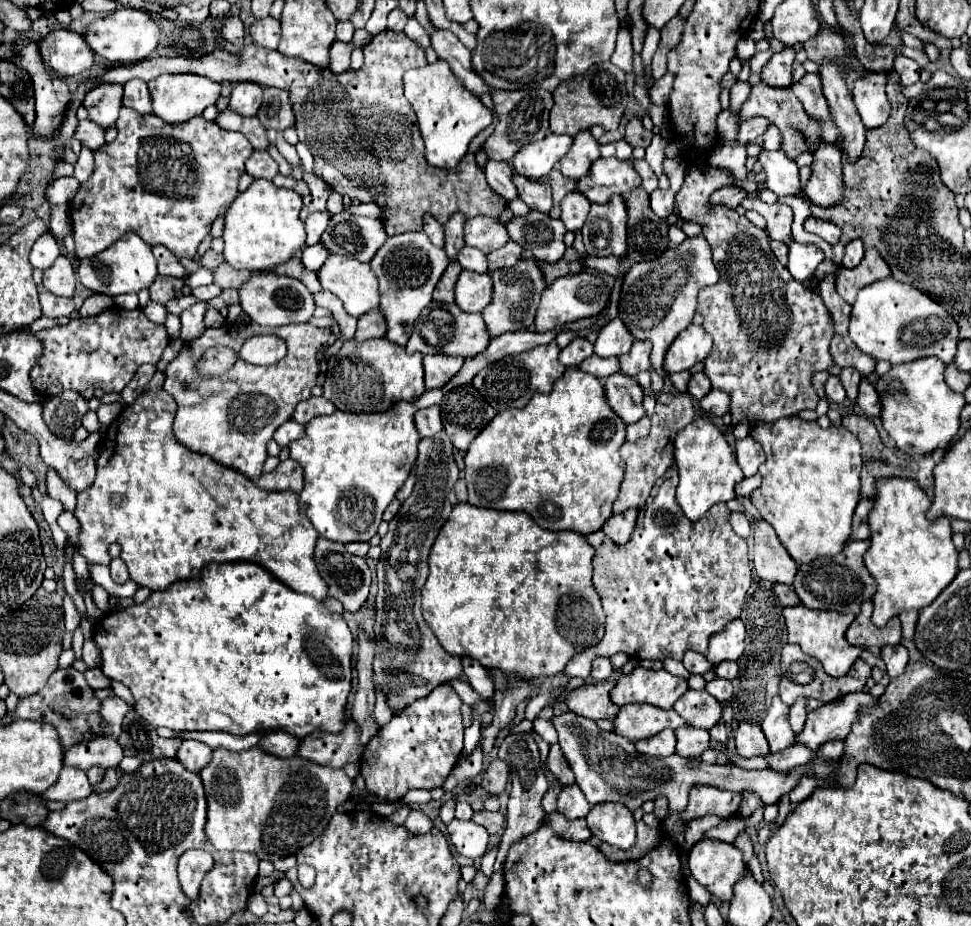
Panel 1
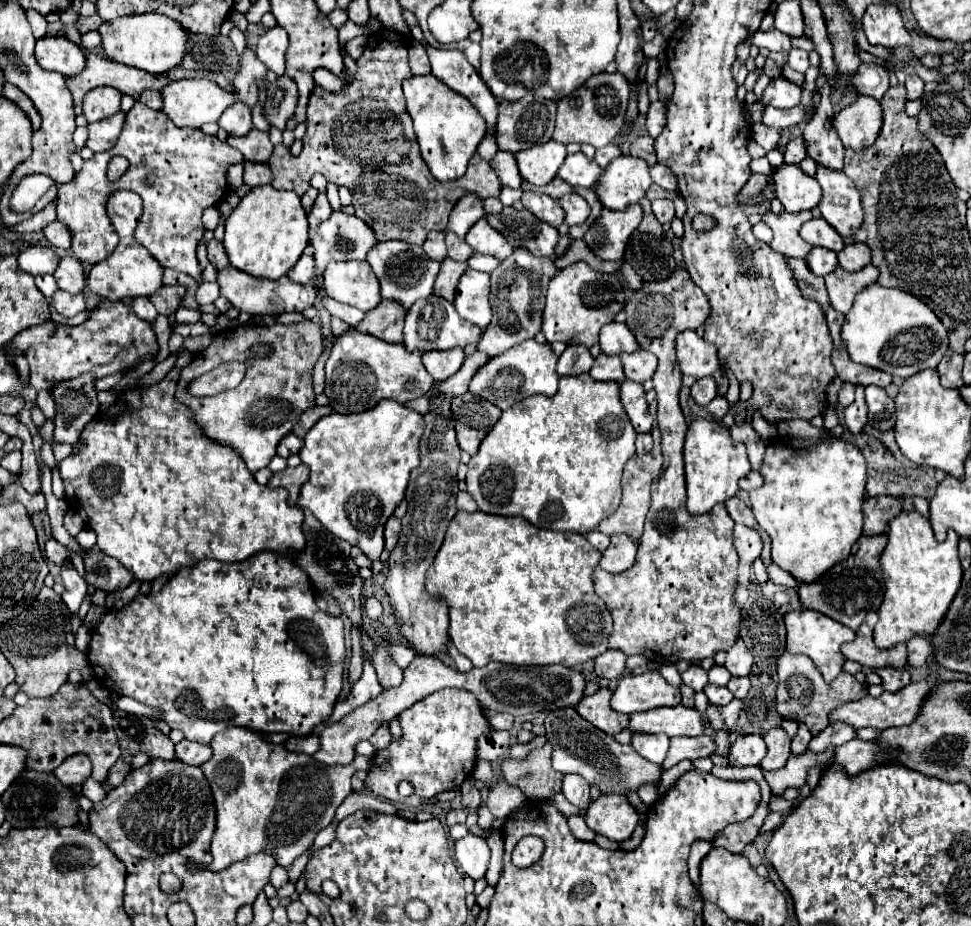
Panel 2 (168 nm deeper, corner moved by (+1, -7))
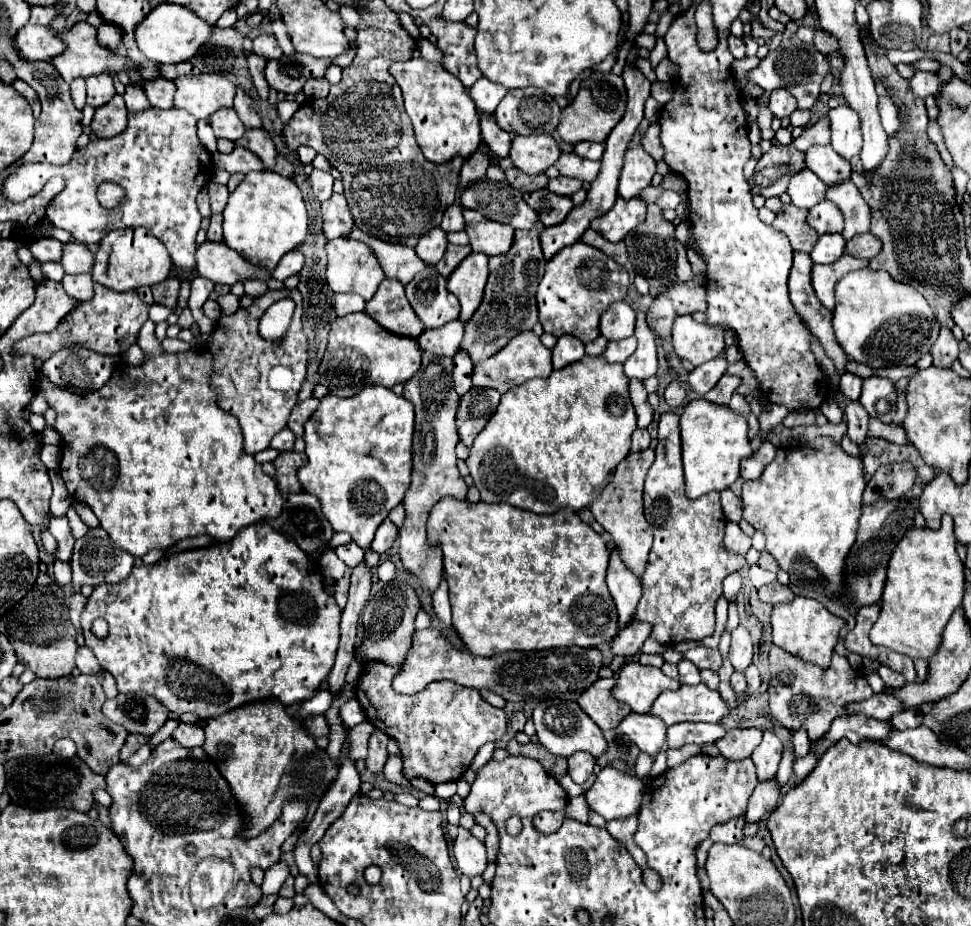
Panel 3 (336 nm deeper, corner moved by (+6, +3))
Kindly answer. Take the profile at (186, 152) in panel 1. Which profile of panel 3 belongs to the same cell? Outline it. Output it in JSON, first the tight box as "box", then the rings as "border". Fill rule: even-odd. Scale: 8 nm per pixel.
{"box":[5,108,213,270],"border":[[[149,108],[145,112],[129,112],[129,124],[125,132],[105,138],[105,140],[91,140],[89,146],[79,148],[71,160],[71,164],[54,166],[53,164],[21,164],[15,168],[7,180],[5,180],[5,196],[11,202],[25,202],[27,198],[35,196],[37,192],[43,190],[43,186],[53,178],[59,176],[65,178],[65,188],[51,200],[47,206],[47,220],[71,232],[75,242],[81,244],[97,244],[101,238],[105,238],[111,230],[115,228],[131,228],[131,226],[145,226],[153,236],[157,236],[169,250],[171,260],[175,266],[183,270],[193,270],[195,268],[195,236],[199,232],[201,224],[201,214],[195,204],[195,196],[199,190],[211,180],[213,176],[213,166],[211,166],[211,156],[207,148],[199,142],[197,138],[197,128],[195,128],[195,118],[189,116],[189,112],[171,108],[171,110],[161,110],[161,108]],[[101,182],[113,182],[119,184],[125,190],[125,200],[117,204],[115,208],[103,208],[97,200],[97,186]]]}

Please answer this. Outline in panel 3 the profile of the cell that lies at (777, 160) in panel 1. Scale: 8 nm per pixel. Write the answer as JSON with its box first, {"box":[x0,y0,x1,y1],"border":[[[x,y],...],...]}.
{"box":[787,170,827,210],"border":[[[809,170],[795,174],[789,182],[789,188],[787,188],[791,202],[795,206],[807,208],[807,210],[813,208],[815,204],[819,204],[825,198],[825,192],[827,192],[827,186],[821,184],[821,180]]]}

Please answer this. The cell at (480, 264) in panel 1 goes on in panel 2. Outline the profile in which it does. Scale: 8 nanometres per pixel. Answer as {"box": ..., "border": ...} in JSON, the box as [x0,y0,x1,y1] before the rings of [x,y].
{"box":[446,232,474,262],"border":[[[452,232],[446,234],[446,248],[448,248],[448,258],[452,258],[456,262],[468,262],[470,254],[474,254],[474,250]]]}

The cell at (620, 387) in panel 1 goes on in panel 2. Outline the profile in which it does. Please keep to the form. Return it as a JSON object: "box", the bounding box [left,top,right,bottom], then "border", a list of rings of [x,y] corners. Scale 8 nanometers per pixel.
{"box":[620,380,652,432],"border":[[[622,380],[620,382],[620,400],[622,406],[634,426],[636,432],[650,432],[652,430],[652,416],[648,412],[648,402],[646,402],[646,392],[642,384]]]}

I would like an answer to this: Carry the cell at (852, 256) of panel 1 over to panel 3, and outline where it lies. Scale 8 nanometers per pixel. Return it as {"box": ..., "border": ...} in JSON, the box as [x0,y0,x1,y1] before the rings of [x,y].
{"box":[845,232,881,260],"border":[[[869,232],[861,234],[861,236],[855,236],[853,240],[847,242],[847,248],[845,248],[845,254],[857,256],[857,258],[865,258],[865,260],[875,258],[879,252],[881,252],[881,240],[877,240]]]}

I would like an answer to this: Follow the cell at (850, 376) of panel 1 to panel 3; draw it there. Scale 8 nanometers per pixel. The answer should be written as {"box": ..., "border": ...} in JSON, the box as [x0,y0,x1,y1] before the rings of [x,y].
{"box":[845,402,869,446],"border":[[[849,402],[845,406],[845,418],[847,418],[847,438],[861,446],[867,440],[869,414],[859,402]]]}

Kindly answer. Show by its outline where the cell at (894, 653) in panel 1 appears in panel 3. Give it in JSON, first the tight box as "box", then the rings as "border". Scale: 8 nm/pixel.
{"box":[877,666,907,690],"border":[[[879,666],[879,668],[877,668],[877,674],[881,676],[881,680],[885,682],[885,686],[887,686],[887,688],[899,690],[899,688],[903,688],[903,686],[907,684],[905,676],[901,676],[901,674],[893,672],[893,670],[891,670],[891,668],[887,668],[887,666]]]}

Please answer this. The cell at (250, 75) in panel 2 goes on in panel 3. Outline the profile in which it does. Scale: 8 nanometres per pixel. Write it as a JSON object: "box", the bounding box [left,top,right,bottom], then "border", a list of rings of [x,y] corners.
{"box":[233,90,261,128],"border":[[[237,90],[233,108],[235,108],[239,120],[245,124],[245,128],[261,128],[261,118],[253,108],[253,100],[243,90]]]}

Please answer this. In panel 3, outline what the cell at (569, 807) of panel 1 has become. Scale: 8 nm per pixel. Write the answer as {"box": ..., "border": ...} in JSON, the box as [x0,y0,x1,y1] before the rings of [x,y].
{"box":[569,752,595,784],"border":[[[577,752],[569,756],[569,776],[573,778],[575,784],[583,784],[595,768],[595,758],[589,756],[587,752]]]}

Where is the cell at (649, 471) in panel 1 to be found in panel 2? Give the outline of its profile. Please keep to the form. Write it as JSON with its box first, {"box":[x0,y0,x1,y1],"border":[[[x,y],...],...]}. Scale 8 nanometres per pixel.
{"box":[598,444,662,540],"border":[[[658,444],[650,452],[646,452],[644,456],[632,456],[624,466],[622,502],[620,502],[618,510],[610,518],[600,522],[598,530],[602,530],[608,536],[612,536],[612,534],[628,534],[634,540],[640,540],[644,518],[646,518],[646,512],[648,512],[648,506],[650,506],[650,486],[660,476],[660,470],[662,470],[662,452],[660,452]]]}

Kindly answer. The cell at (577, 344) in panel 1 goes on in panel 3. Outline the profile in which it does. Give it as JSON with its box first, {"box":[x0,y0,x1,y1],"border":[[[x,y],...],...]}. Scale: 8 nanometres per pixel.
{"box":[553,336,585,368],"border":[[[561,336],[557,338],[557,344],[553,348],[553,368],[563,368],[567,364],[573,364],[585,356],[585,346],[577,336]]]}

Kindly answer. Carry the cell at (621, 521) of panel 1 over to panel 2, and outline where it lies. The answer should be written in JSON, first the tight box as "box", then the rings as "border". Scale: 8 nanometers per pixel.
{"box":[600,534,638,572],"border":[[[614,534],[610,536],[610,546],[602,552],[600,568],[606,572],[624,572],[634,564],[638,544],[632,538],[626,538],[626,534]]]}

